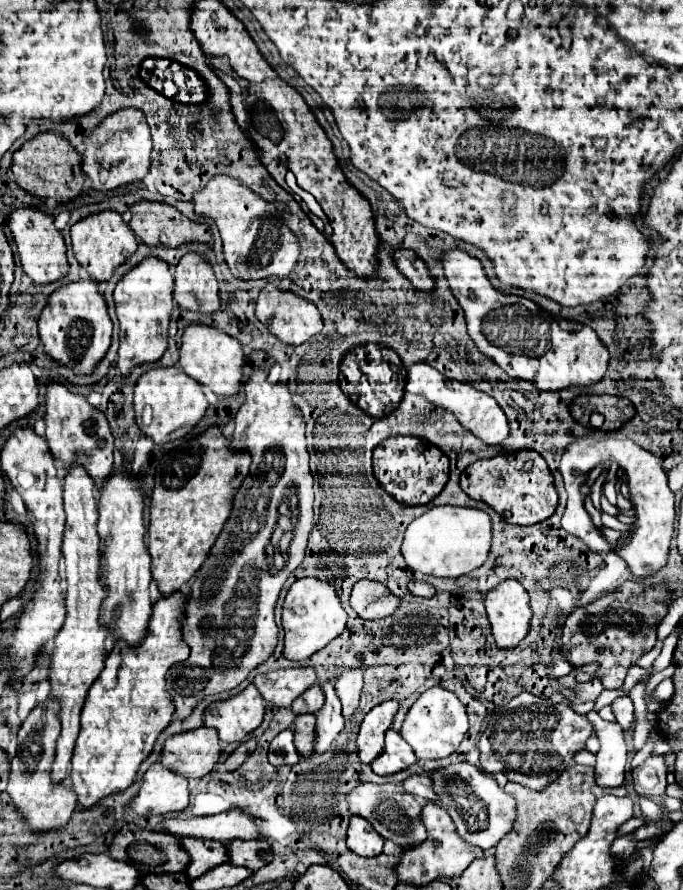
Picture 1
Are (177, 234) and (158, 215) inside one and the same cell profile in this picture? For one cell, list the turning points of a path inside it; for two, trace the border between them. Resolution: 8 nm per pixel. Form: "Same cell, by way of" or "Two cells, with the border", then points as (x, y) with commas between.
Same cell, by way of (173, 226)

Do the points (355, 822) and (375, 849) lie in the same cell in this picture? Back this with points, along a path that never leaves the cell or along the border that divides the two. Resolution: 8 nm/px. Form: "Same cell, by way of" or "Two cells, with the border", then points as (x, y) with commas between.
Same cell, by way of (362, 837), (376, 847)

